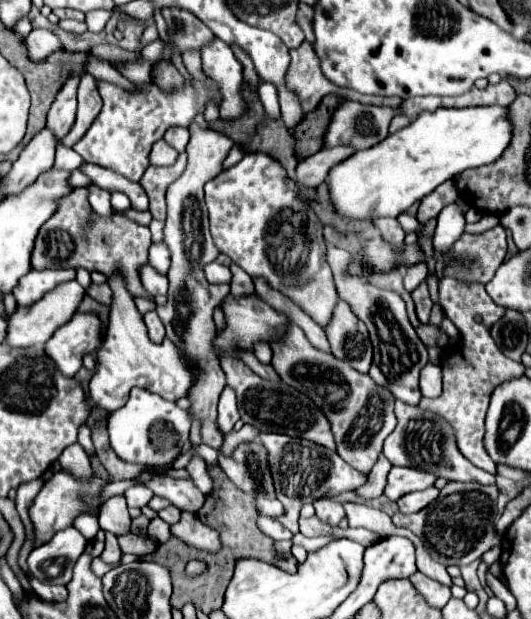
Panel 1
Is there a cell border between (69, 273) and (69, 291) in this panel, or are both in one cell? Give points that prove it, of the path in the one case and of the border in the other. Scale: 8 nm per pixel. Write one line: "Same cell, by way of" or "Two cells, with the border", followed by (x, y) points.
Two cells, with the border (18, 307), (31, 306), (34, 302), (38, 302), (40, 298), (43, 298), (44, 294), (56, 288), (56, 286), (76, 279)

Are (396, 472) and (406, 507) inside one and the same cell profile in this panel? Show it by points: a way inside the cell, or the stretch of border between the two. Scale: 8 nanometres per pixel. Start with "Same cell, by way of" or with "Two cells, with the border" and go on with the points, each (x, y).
Two cells, with the border (397, 501), (401, 497), (404, 497), (406, 494), (422, 491), (426, 488), (435, 486)

